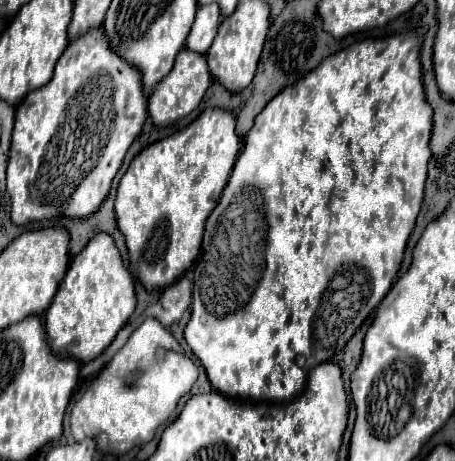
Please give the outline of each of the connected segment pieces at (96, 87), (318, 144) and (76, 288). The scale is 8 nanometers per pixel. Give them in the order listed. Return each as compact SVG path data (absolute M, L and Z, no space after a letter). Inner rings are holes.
M101 27L69 41L49 85L29 93L15 113L7 165L11 221L23 225L55 207L65 217L87 217L105 201L131 143L147 119L141 71L113 53Z
M425 29L401 31L385 39L365 39L343 51L337 51L323 59L301 81L285 87L257 115L255 125L245 137L243 153L235 163L235 169L221 195L221 201L207 219L203 247L195 263L193 275L191 319L185 327L185 341L193 355L205 367L215 391L225 393L227 397L245 397L251 401L293 399L305 387L307 373L321 361L333 359L333 355L337 355L345 347L345 343L361 327L367 315L391 289L393 279L397 277L403 261L407 239L415 227L415 219L423 203L423 187L427 181L427 165L431 159L429 139L433 129L433 109L425 97L419 61L423 37ZM299 357L305 359L305 365L297 365Z
M97 233L71 261L69 271L45 315L45 331L53 353L87 363L99 357L135 309L133 277L123 265L113 237Z

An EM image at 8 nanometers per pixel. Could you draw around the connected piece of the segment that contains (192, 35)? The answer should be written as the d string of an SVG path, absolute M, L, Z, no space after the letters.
M213 3L201 5L197 9L197 17L195 17L193 29L189 31L185 47L195 53L207 53L215 35L217 35L219 23L221 23L219 5L213 5Z

